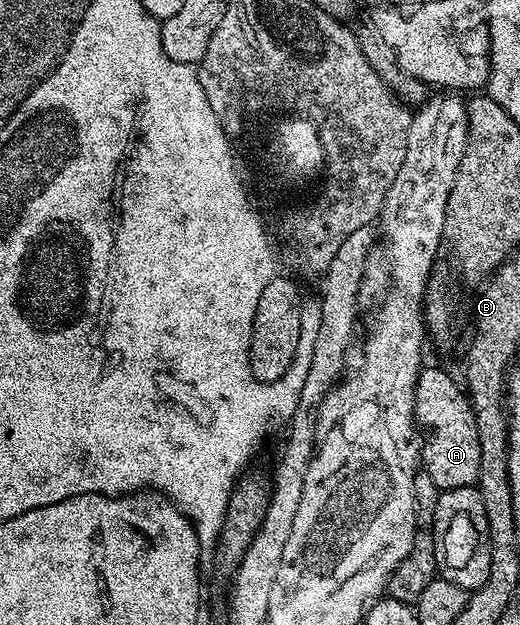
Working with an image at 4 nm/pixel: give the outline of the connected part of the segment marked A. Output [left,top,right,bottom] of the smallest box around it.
[415,366,480,490]

